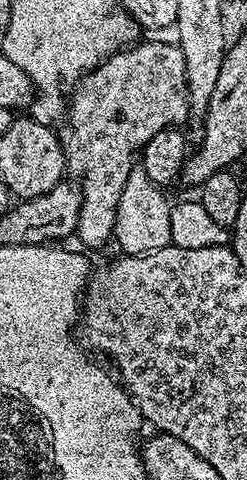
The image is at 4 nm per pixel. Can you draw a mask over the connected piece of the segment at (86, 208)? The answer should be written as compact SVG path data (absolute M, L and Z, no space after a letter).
M148 40L145 44L136 42L131 46L125 46L119 52L115 52L112 56L107 56L98 67L93 68L91 72L84 73L79 77L78 83L75 85L76 93L71 93L70 99L66 104L66 121L68 125L62 131L62 143L64 145L64 167L67 175L78 185L80 189L80 197L82 198L82 206L78 214L78 226L74 233L75 239L80 239L85 244L83 247L100 248L107 240L113 239L116 231L116 207L118 206L118 198L122 194L122 186L126 186L126 178L130 178L134 165L137 163L138 157L143 152L146 142L150 142L150 138L154 138L154 134L158 134L158 130L166 130L173 126L184 126L187 120L190 120L188 110L188 87L186 86L186 62L182 58L182 50L179 43L163 44L160 40Z

